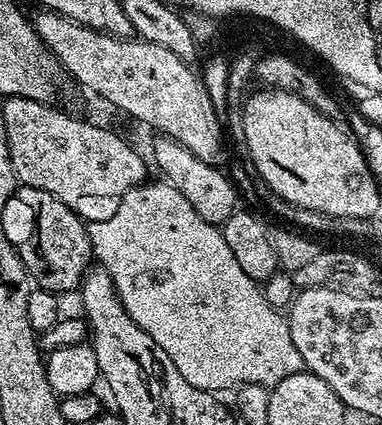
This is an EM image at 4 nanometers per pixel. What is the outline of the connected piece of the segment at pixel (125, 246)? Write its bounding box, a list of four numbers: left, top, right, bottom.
[87,179,302,391]

